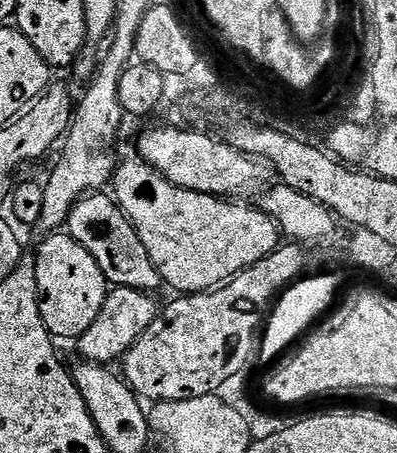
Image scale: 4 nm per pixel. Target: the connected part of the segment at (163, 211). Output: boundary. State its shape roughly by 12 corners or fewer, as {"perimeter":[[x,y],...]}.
{"perimeter":[[138,157],[115,202],[164,284],[212,290],[281,240],[246,202],[181,189]]}

